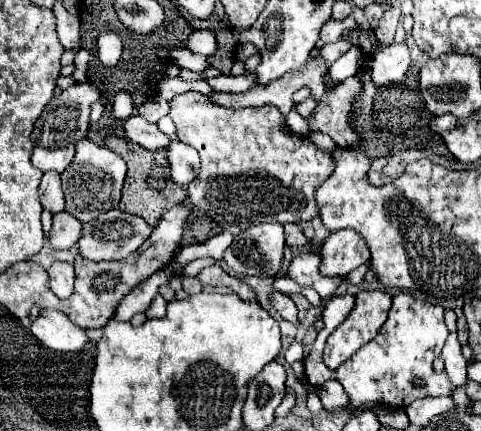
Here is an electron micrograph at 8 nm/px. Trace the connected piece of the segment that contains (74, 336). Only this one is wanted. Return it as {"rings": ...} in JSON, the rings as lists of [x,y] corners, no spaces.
{"rings":[[[40,310],[38,318],[30,324],[30,332],[46,348],[56,352],[78,352],[88,342],[86,332],[56,310]]]}

